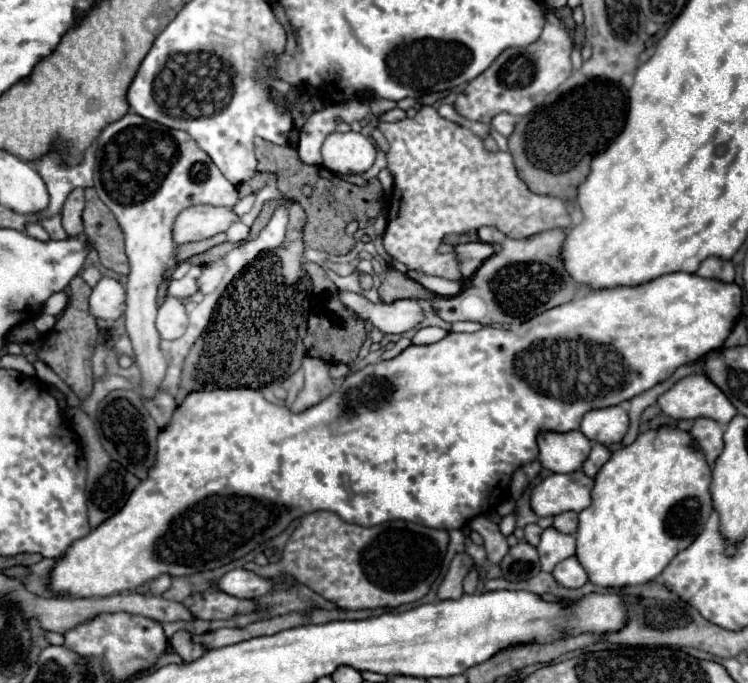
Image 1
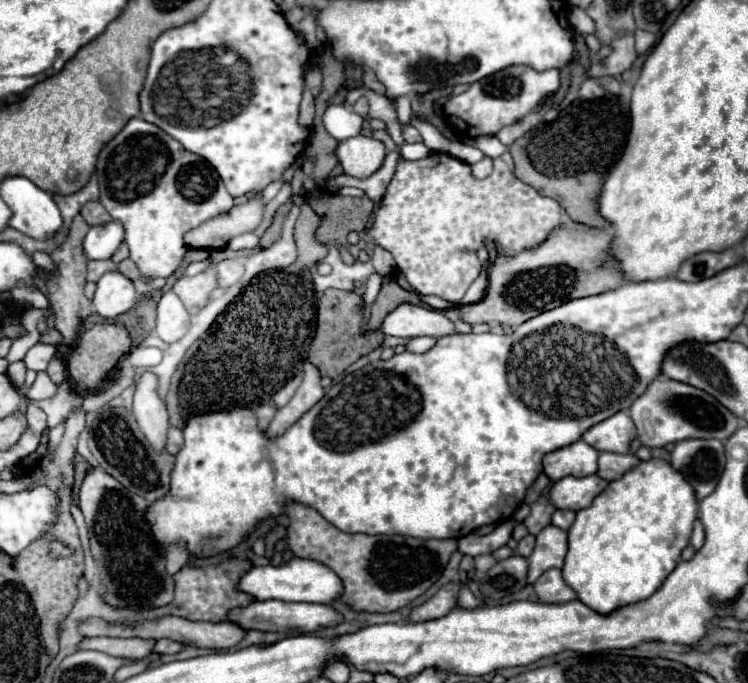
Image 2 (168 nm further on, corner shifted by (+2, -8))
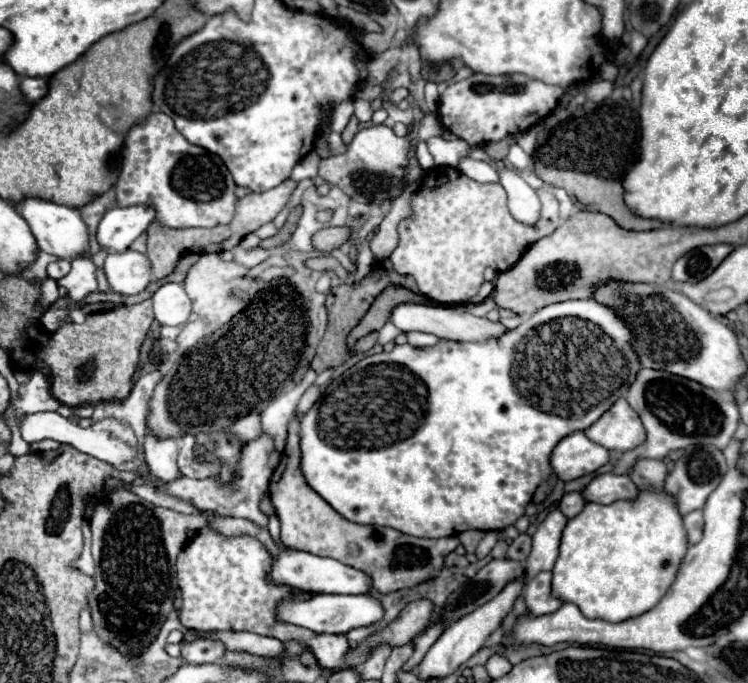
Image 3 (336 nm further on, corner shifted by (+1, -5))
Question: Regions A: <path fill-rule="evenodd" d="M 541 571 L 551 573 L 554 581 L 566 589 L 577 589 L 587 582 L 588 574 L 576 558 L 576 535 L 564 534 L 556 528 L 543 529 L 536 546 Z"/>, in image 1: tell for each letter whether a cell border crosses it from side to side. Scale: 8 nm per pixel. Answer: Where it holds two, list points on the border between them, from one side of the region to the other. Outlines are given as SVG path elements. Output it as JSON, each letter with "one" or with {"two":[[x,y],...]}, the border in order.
{"A":{"two":[[574,555],[570,555],[560,561],[551,570],[551,573]]}}

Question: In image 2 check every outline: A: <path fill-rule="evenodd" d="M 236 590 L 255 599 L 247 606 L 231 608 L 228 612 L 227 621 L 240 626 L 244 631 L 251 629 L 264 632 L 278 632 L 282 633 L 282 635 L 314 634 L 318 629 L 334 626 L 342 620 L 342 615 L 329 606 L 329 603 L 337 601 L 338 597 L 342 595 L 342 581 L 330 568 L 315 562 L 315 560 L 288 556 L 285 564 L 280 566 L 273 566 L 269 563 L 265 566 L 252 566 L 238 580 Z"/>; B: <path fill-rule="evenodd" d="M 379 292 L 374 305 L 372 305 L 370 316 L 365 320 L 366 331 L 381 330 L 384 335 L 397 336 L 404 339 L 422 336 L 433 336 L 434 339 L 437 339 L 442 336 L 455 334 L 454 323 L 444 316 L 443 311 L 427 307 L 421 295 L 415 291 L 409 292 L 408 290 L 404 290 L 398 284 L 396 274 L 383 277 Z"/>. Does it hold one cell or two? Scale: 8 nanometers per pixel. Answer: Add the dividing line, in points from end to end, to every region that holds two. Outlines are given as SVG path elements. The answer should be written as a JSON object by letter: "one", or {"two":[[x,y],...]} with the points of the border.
{"A":{"two":[[255,601],[282,599],[284,601],[321,602],[328,605]]},"B":{"two":[[425,306],[409,302],[401,303],[383,319],[379,329]]}}

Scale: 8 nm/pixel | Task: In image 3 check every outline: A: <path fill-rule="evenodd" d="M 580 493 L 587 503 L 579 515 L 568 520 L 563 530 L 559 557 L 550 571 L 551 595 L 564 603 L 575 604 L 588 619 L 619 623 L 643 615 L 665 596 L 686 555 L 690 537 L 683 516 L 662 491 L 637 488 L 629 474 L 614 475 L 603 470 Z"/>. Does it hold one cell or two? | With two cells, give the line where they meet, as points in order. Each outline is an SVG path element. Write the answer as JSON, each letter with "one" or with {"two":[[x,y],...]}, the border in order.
{"A":{"two":[[639,488],[638,494],[632,500],[619,499],[607,504],[587,502]]}}

